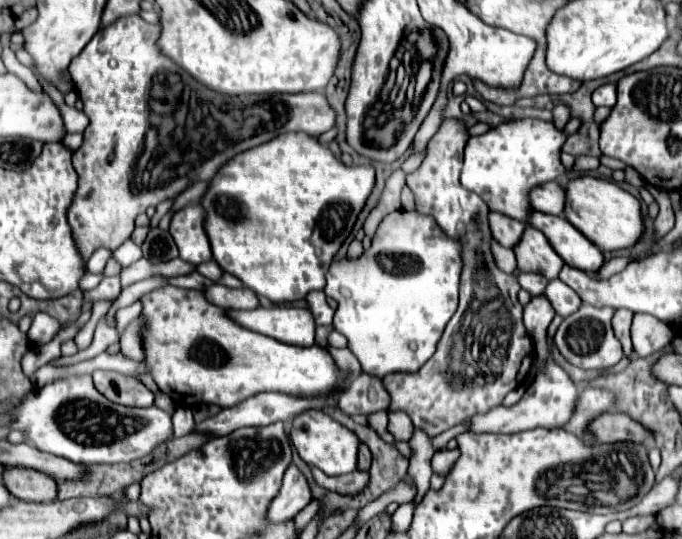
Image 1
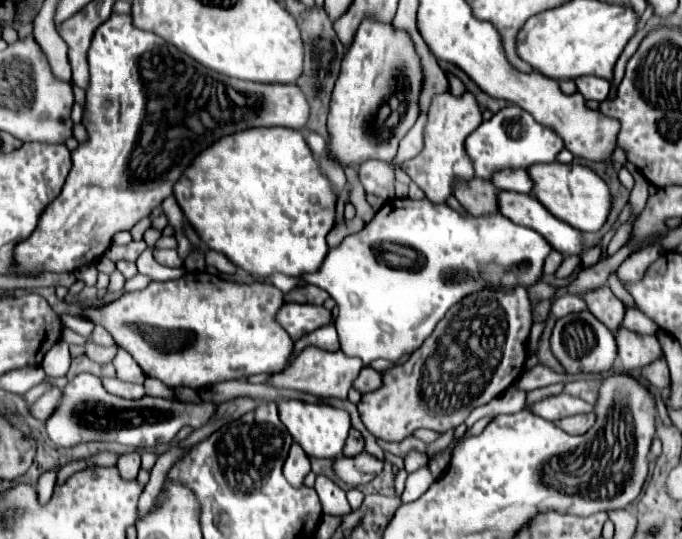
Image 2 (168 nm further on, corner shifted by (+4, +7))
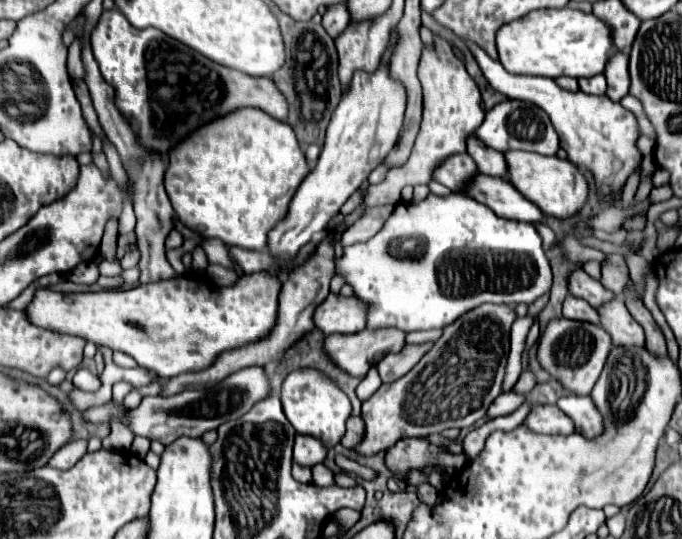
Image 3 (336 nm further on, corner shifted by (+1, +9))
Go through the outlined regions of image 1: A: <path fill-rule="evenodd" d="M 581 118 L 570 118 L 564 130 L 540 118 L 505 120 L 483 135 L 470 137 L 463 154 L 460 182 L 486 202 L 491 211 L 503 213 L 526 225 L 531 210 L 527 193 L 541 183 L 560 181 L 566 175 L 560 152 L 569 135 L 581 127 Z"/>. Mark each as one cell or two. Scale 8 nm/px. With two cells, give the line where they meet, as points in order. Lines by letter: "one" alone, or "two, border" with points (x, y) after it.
A: one

